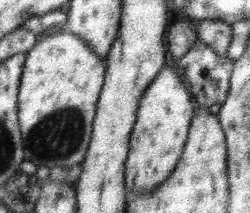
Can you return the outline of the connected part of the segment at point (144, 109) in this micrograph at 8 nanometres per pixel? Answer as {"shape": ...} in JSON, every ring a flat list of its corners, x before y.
{"shape":[[164,64,140,98,136,121,130,134,130,147,125,161,124,185,128,192,151,192,157,189,178,164,192,121,194,100,186,90,176,69]]}

